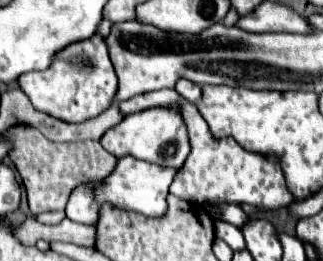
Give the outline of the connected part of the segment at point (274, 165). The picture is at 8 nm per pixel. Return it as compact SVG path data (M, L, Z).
M163 89L163 91L151 91L143 95L135 95L123 103L119 103L119 109L123 109L125 115L137 113L151 107L167 107L167 105L181 105L183 119L189 129L191 137L191 155L187 157L185 165L181 167L181 173L173 179L173 185L169 187L169 193L173 193L179 199L191 201L191 203L203 203L203 201L215 201L215 203L249 203L263 209L281 209L289 207L289 203L295 201L295 197L285 187L285 177L279 167L279 161L269 155L251 153L245 151L235 139L231 137L213 137L209 131L209 125L199 115L197 107L183 99L175 89Z

